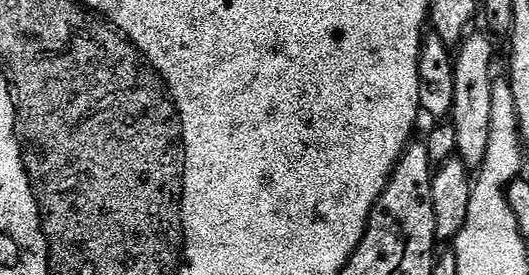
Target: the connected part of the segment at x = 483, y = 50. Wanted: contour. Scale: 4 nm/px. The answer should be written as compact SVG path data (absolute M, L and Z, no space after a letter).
M471 33L456 52L456 104L452 115L458 145L457 157L472 172L480 171L488 156L488 136L492 133L492 88L496 77L494 46L484 35L476 33Z

